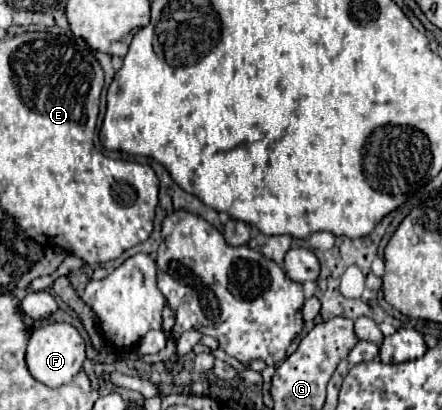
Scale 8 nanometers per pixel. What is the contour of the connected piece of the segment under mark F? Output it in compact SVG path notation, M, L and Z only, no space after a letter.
M53 322L39 326L31 332L31 340L27 344L27 366L35 380L55 388L73 380L73 376L81 370L85 362L85 340L79 330L69 322Z

